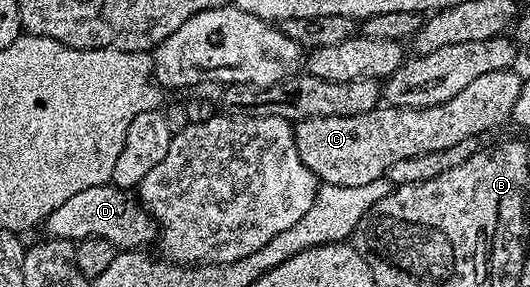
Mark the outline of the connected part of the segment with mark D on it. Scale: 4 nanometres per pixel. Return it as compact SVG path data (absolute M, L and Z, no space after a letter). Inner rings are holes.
M107 184L96 188L84 188L84 192L76 192L76 196L71 196L69 200L64 200L56 212L52 212L46 217L44 223L45 233L52 238L67 238L72 243L79 243L83 238L99 238L108 240L113 246L117 246L119 251L134 252L157 239L160 230L156 225L150 211L142 205L141 201L133 193L121 190L119 186Z

